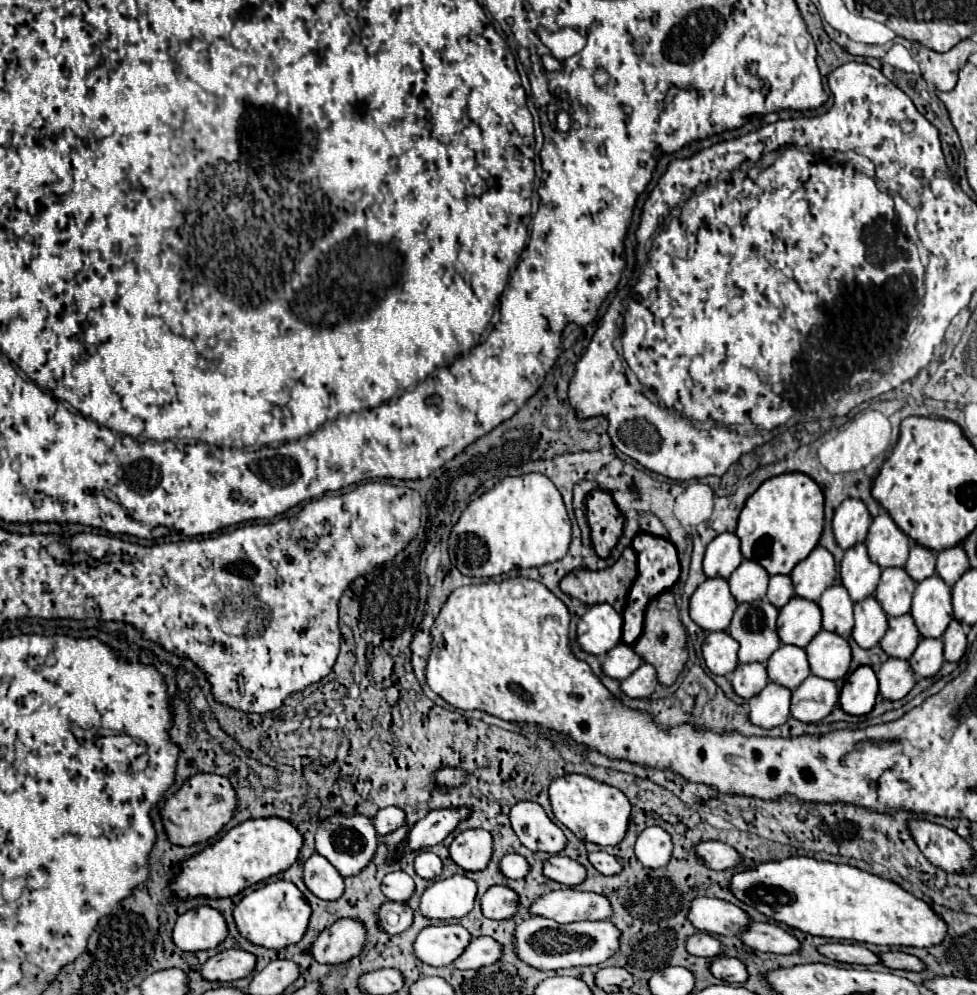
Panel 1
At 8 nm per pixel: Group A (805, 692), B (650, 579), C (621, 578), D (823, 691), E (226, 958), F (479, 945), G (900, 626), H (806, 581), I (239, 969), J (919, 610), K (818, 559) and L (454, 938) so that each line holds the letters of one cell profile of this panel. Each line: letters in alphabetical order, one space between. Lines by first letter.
A D
B
C
E I
F
G
H K
J
L

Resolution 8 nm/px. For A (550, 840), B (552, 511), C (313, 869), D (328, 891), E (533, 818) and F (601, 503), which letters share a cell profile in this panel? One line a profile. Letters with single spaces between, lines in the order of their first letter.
A E
B
C D
F

